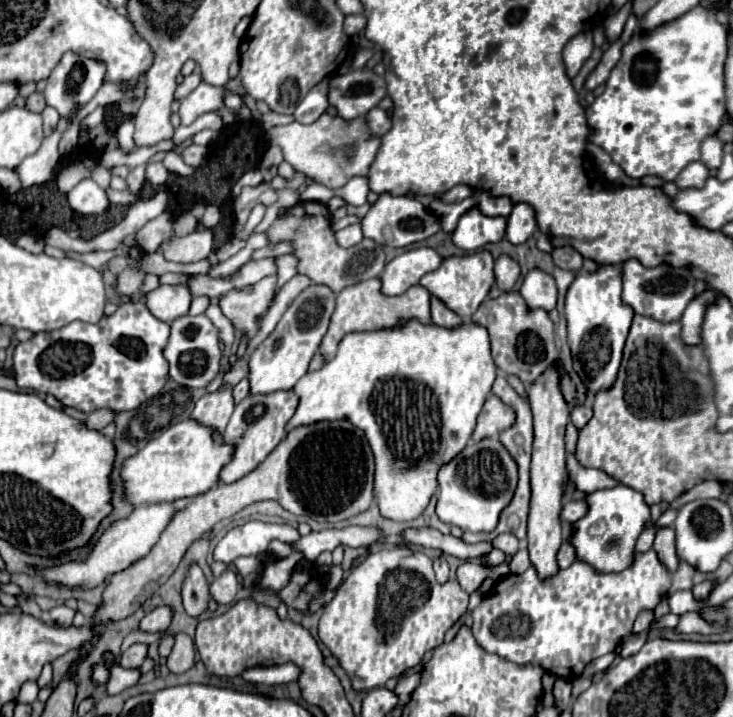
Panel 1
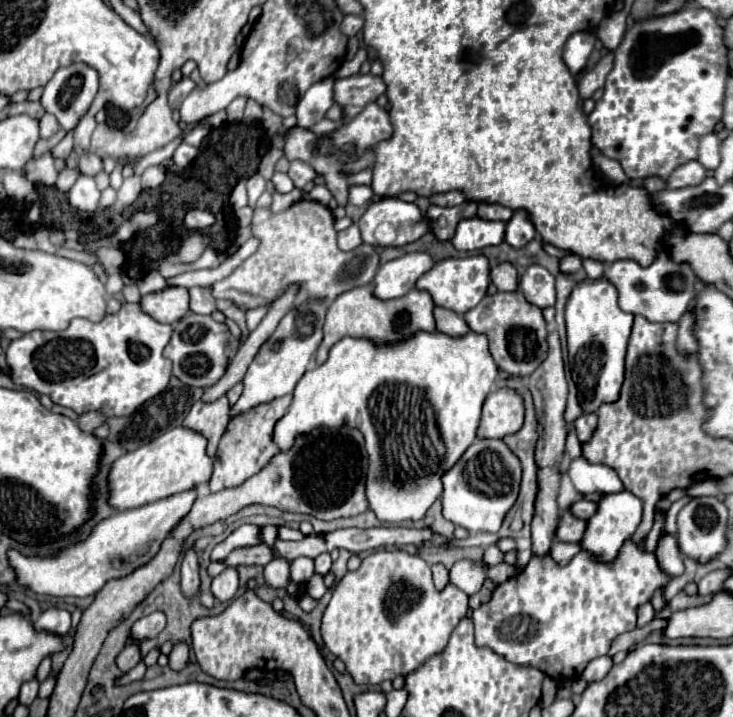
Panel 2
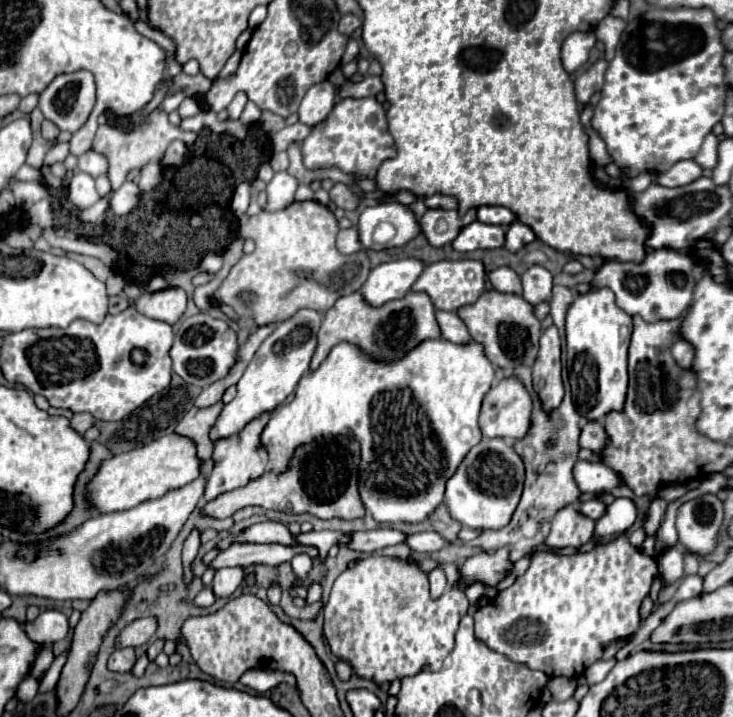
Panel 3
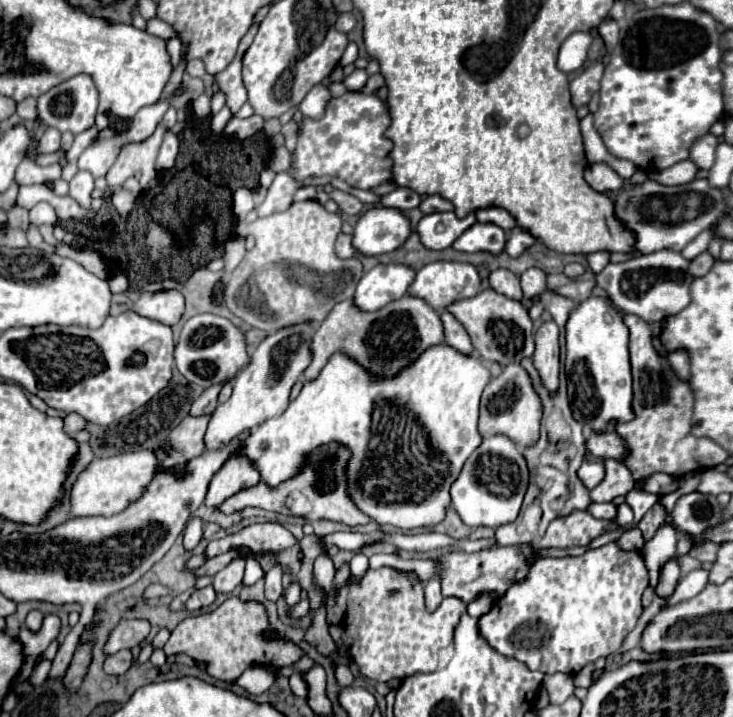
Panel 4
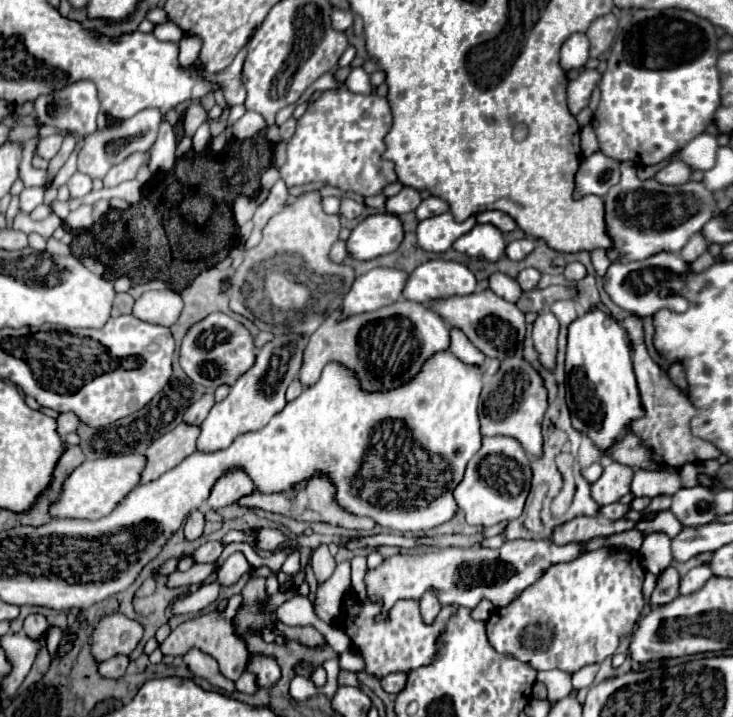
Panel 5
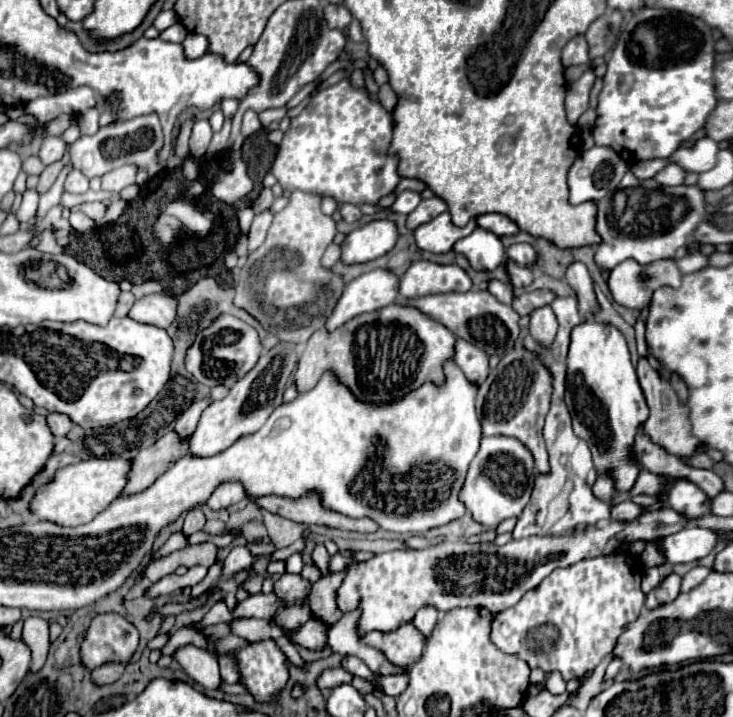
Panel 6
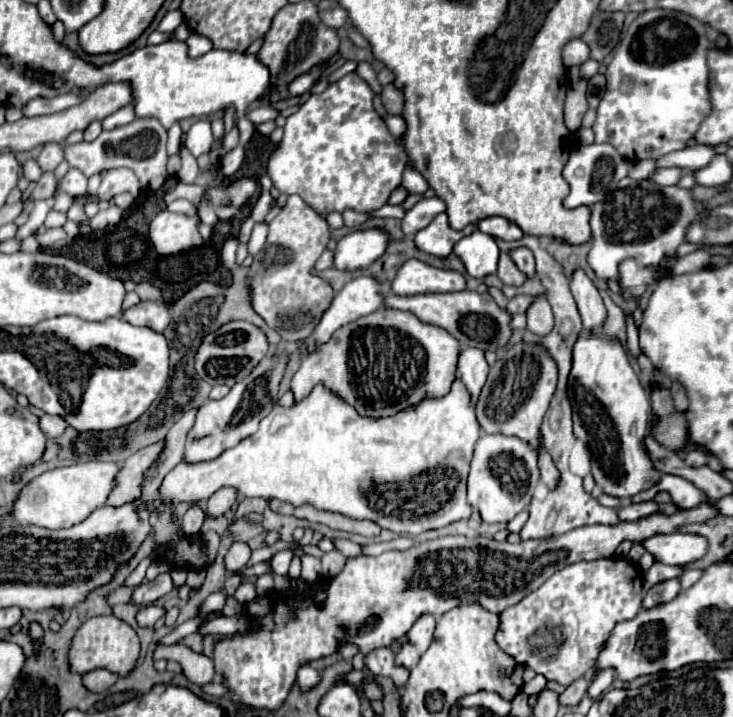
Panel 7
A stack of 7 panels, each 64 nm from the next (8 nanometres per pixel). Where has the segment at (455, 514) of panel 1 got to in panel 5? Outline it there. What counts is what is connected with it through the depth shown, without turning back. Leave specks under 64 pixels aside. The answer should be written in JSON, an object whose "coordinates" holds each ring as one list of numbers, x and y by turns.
{"coordinates":[[508,436,484,438,482,448,472,456,466,466,462,482,454,488,454,500,464,512,466,522,472,526,494,526,500,522,516,520,522,514,530,490,530,460,520,442]]}

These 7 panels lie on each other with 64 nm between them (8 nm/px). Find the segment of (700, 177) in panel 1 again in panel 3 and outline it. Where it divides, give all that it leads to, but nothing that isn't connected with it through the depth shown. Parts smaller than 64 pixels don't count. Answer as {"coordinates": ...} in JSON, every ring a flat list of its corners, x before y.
{"coordinates":[[682,160,676,162,668,172,658,174,658,184,668,186,668,188,678,188,684,184,692,184,692,180,698,180,702,176,700,164,694,160]]}

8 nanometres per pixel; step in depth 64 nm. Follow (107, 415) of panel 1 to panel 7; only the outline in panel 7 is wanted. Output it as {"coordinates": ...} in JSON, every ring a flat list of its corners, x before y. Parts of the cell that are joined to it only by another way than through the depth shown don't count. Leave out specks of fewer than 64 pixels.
{"coordinates":[[44,414,44,416,40,418,40,428,44,430,44,434,46,434,48,438,58,438,58,436,64,434,64,430,68,428,68,424,66,424,66,420,64,420,62,416]]}

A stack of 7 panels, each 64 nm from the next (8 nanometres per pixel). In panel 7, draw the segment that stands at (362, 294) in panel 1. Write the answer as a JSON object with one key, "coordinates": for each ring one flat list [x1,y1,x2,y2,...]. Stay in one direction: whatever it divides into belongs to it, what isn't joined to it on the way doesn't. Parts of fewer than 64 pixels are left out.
{"coordinates":[[380,308,338,328,328,344,320,344,316,352,308,352,292,378,292,392,298,402,322,382,362,416,392,416,410,404,418,404,424,396,440,398,448,394,460,350,460,342,444,332,444,328,424,324,412,312]]}

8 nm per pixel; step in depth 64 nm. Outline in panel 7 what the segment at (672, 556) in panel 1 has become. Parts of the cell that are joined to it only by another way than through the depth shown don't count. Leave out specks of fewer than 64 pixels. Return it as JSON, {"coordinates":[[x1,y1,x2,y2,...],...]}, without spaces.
{"coordinates":[[672,578,672,580,664,580,660,584,656,584,654,588,650,588,644,596,644,608,654,608,658,604,664,604,664,602,670,602,678,596,680,592,680,580,678,578]]}

